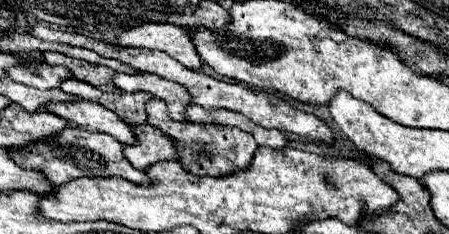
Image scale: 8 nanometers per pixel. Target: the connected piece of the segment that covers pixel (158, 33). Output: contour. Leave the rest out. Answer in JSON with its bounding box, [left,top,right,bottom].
[117,23,203,69]

